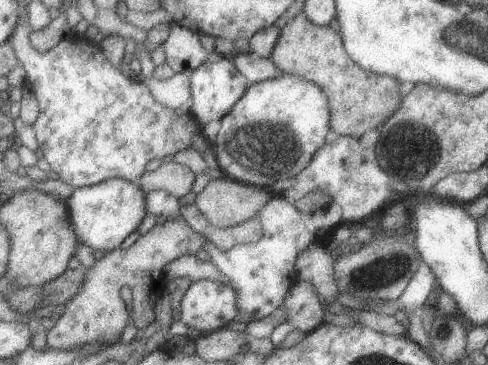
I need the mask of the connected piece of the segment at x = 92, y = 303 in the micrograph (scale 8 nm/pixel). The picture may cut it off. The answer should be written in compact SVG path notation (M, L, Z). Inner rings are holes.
M182 214L178 218L169 219L164 224L159 224L145 235L129 249L117 248L115 251L107 252L104 258L100 259L96 266L93 264L87 267L87 281L84 288L69 302L64 316L58 319L58 323L48 333L48 346L52 349L73 349L76 347L88 346L90 343L102 340L102 344L116 344L120 342L122 334L130 326L130 322L137 328L148 328L152 322L156 321L157 304L165 294L166 278L164 268L186 255L195 255L206 248L206 244L211 240L201 232L198 232L190 221ZM131 286L135 292L135 300L132 311L128 312L126 302L122 298L122 288Z

